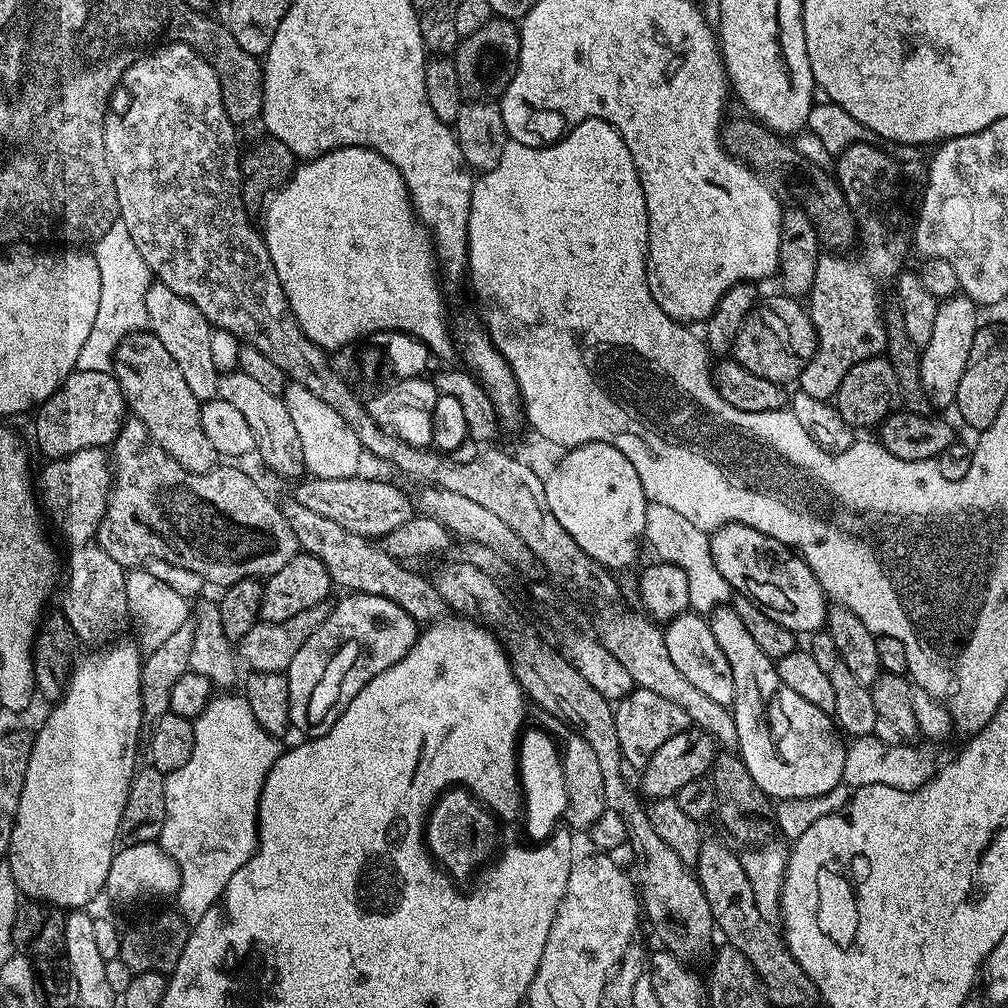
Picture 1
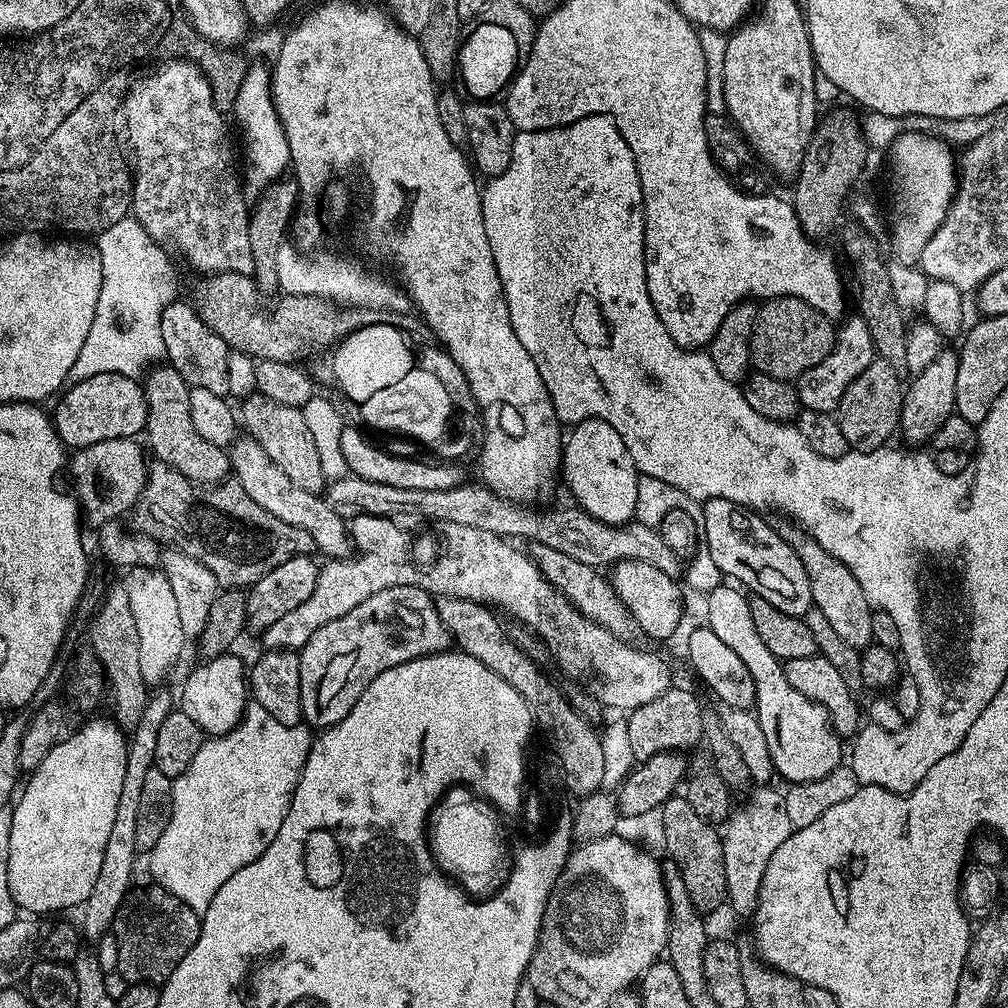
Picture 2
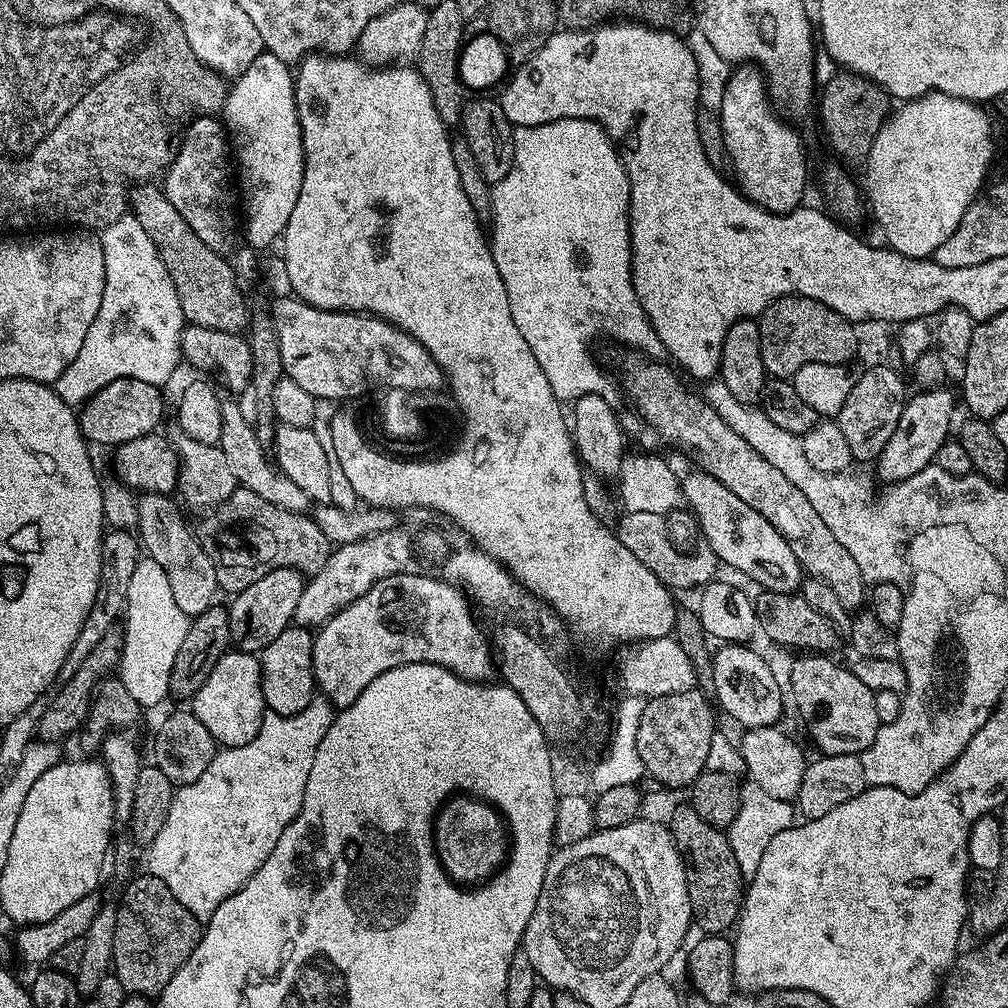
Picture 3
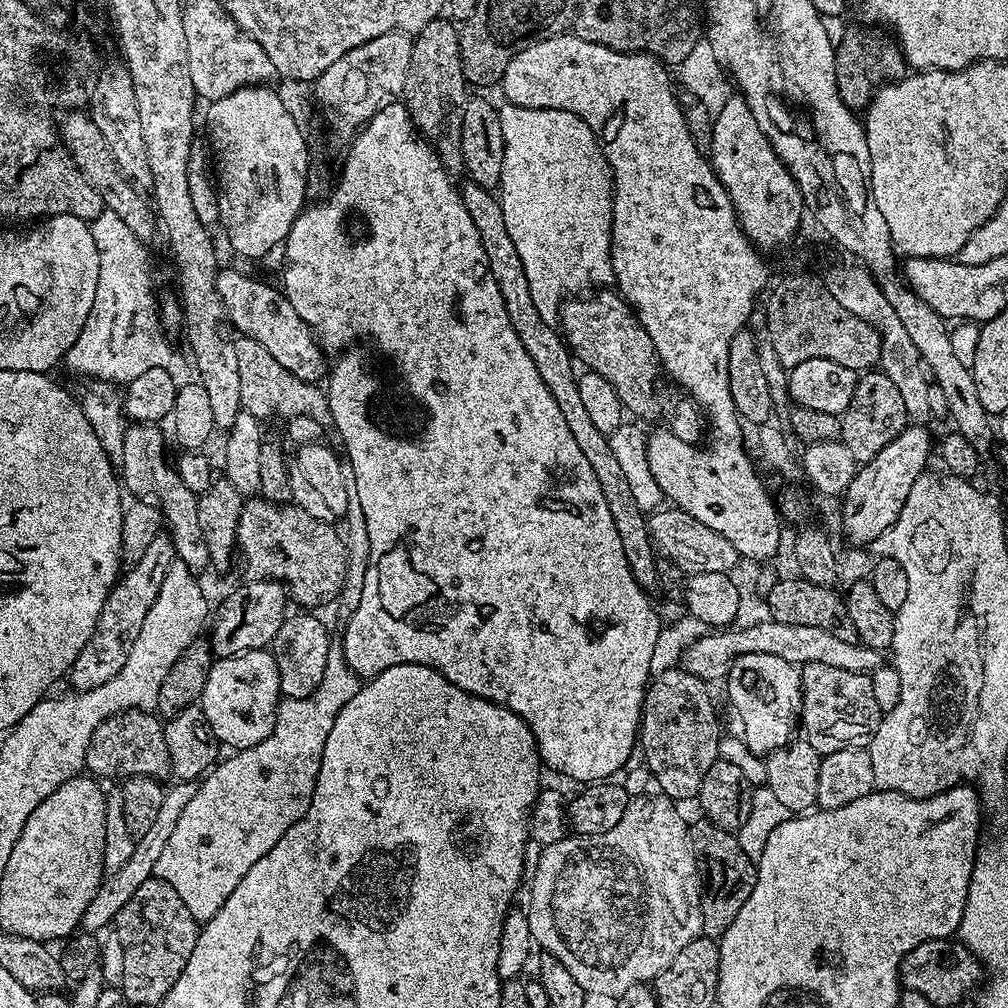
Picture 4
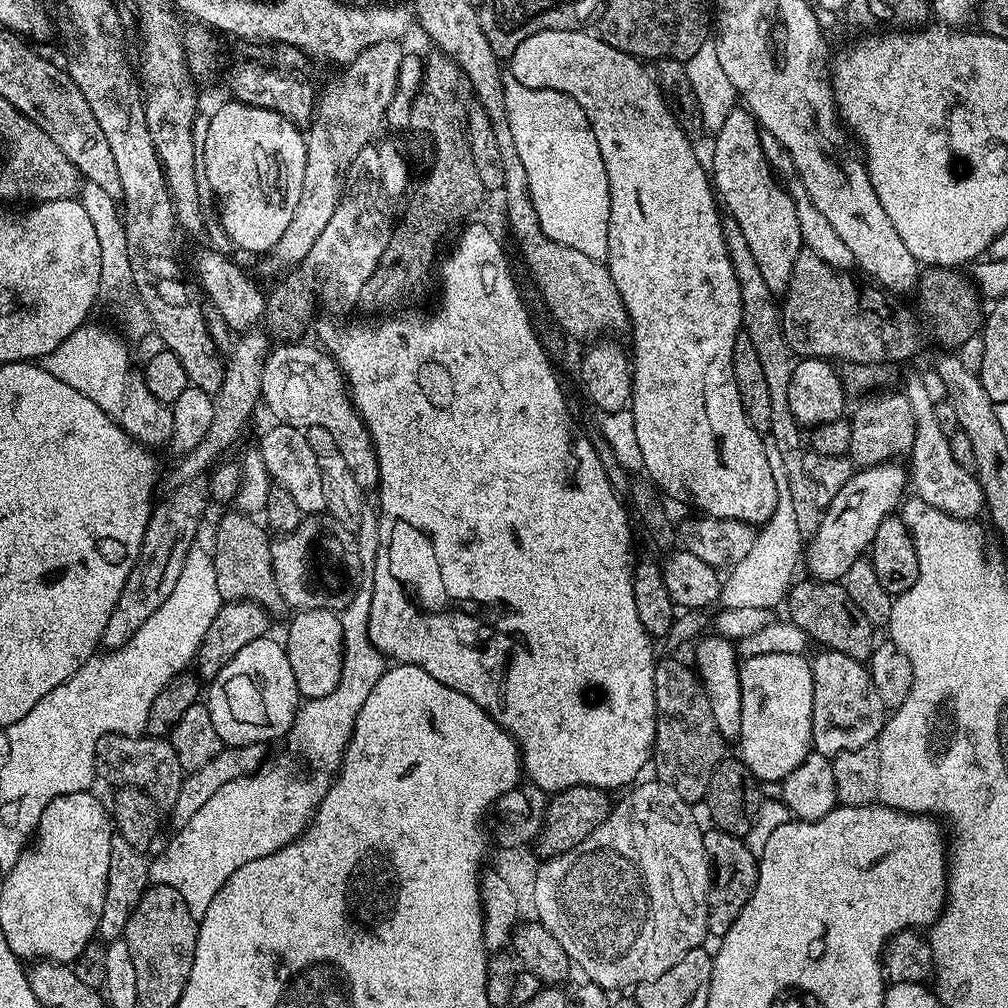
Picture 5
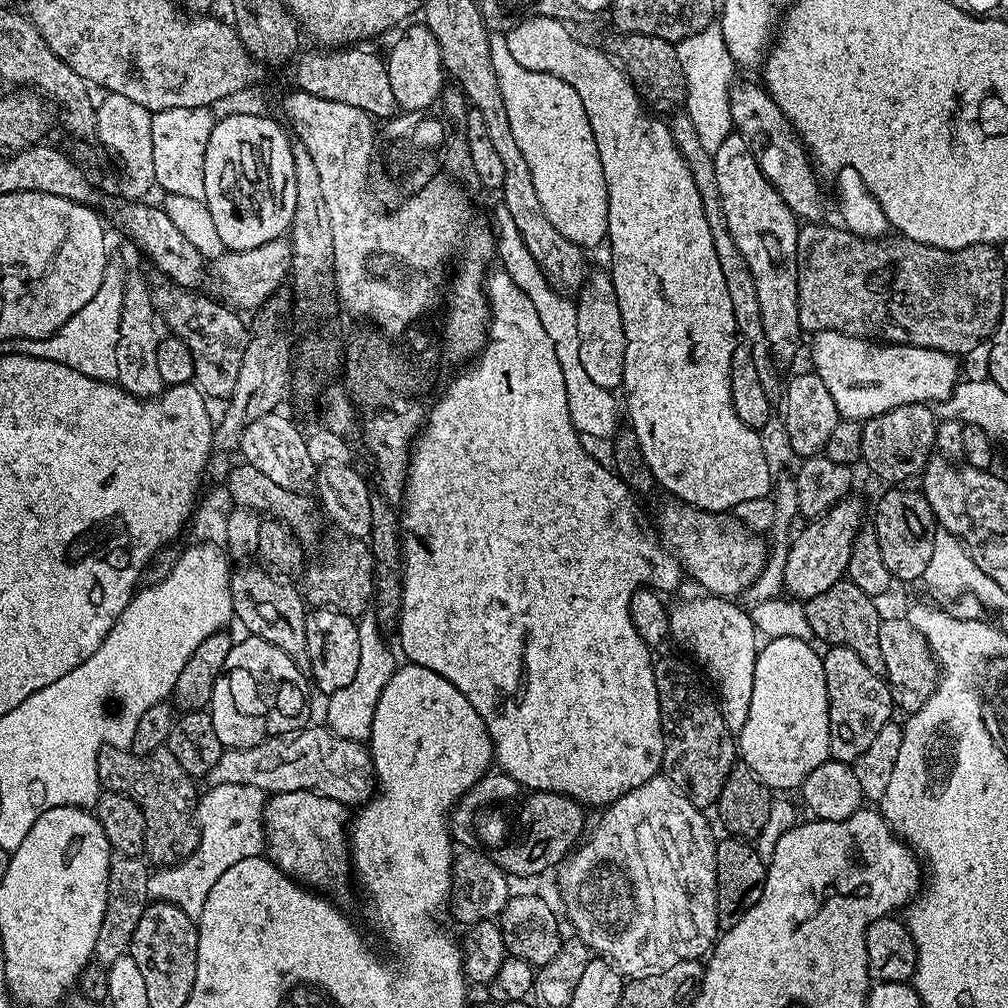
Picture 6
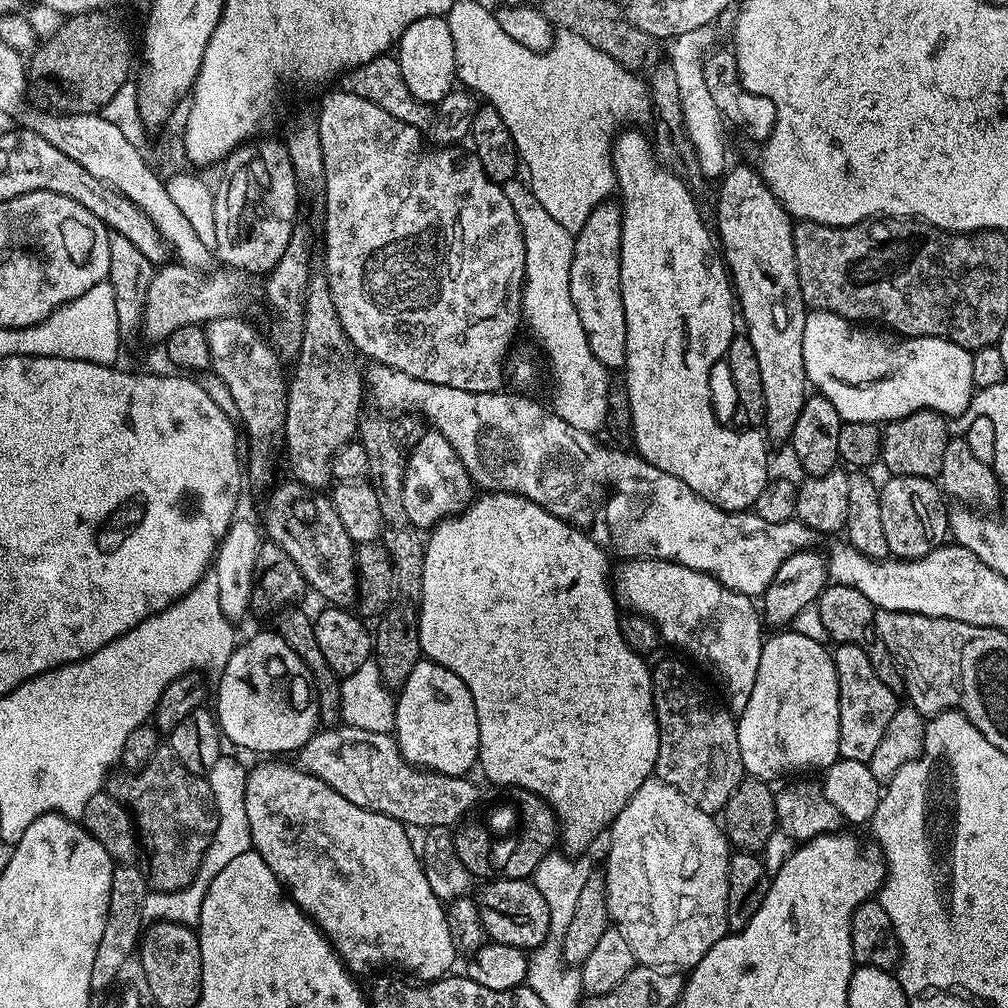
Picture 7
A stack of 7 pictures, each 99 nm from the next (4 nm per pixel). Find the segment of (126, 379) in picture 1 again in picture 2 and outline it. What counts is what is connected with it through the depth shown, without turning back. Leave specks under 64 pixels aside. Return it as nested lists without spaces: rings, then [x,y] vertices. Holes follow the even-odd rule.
[[[156,366],[143,377],[144,397],[148,403],[147,447],[159,463],[168,464],[193,484],[215,486],[230,476],[230,456],[214,442],[206,442],[194,422],[190,422],[190,394],[192,389],[171,366]]]

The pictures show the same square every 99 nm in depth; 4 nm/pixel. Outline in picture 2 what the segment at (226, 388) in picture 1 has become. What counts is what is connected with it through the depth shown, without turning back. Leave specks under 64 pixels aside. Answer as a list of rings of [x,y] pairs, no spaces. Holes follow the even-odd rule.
[[[261,392],[243,397],[241,408],[242,428],[270,454],[270,458],[286,473],[290,482],[302,486],[302,490],[320,494],[325,491],[326,479],[322,474],[322,462],[318,459],[318,448],[314,446],[314,437],[310,434],[310,426],[306,426],[303,411],[294,406],[282,406],[282,402],[274,402],[274,398],[266,398]]]

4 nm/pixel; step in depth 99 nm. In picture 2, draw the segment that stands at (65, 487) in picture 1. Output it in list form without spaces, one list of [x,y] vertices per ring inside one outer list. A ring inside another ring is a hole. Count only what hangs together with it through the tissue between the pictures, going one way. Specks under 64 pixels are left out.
[[[110,438],[106,442],[94,442],[94,446],[75,449],[70,456],[70,472],[72,468],[72,484],[74,495],[80,505],[83,519],[93,524],[93,529],[99,530],[108,520],[120,520],[127,508],[137,507],[138,501],[144,494],[144,483],[148,480],[150,467],[149,457],[145,449],[136,445],[132,438]]]

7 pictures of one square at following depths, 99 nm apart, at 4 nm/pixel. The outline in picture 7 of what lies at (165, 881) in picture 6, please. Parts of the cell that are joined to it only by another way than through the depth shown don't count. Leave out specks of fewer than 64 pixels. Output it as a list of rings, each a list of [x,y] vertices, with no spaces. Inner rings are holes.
[[[228,754],[221,755],[218,762],[206,774],[206,779],[212,791],[212,802],[216,806],[216,829],[214,838],[202,858],[202,866],[194,878],[182,890],[173,892],[157,892],[149,890],[142,902],[142,914],[145,921],[155,922],[165,920],[175,924],[184,924],[187,928],[195,929],[200,923],[202,914],[202,902],[208,893],[210,882],[226,870],[227,864],[234,862],[238,854],[246,854],[252,848],[252,835],[250,834],[250,822],[246,822],[246,802],[244,801],[245,773],[236,772],[236,760]]]

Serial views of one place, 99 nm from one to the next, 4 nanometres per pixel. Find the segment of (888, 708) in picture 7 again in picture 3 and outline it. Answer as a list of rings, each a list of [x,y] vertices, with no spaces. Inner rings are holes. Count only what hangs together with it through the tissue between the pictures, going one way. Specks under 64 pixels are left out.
[[[800,654],[797,656],[800,657],[793,662],[792,669],[788,672],[786,688],[790,693],[791,703],[792,700],[796,703],[796,712],[800,715],[801,722],[808,727],[809,738],[820,747],[819,751],[825,756],[833,756],[834,754],[854,756],[866,751],[870,746],[870,742],[874,742],[881,725],[874,706],[876,693],[854,675],[851,667],[844,666],[843,668],[838,661],[832,660],[836,658],[831,655]]]

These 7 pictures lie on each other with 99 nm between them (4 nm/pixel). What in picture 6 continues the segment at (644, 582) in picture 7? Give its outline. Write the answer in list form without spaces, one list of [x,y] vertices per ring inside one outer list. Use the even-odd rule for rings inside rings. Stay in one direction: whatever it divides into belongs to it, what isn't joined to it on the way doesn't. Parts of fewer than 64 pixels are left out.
[[[711,594],[703,597],[705,600],[688,600],[685,604],[673,607],[668,613],[670,626],[668,627],[671,639],[677,640],[697,665],[704,667],[703,675],[716,683],[715,695],[718,697],[722,722],[726,722],[726,730],[738,734],[742,726],[746,726],[746,718],[750,714],[750,697],[754,694],[754,662],[758,651],[758,633],[752,624],[747,611],[744,612],[731,599]]]

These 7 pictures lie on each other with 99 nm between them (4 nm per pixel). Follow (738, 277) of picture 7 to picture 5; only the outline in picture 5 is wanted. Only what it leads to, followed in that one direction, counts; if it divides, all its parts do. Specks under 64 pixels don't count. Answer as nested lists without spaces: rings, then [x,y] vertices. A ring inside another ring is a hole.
[[[733,108],[730,118],[726,118],[714,134],[710,179],[717,197],[722,198],[727,215],[733,216],[742,228],[766,286],[770,286],[772,292],[782,294],[788,288],[794,262],[802,250],[798,210],[794,210],[787,187],[768,165],[760,133],[761,129],[747,108]]]

